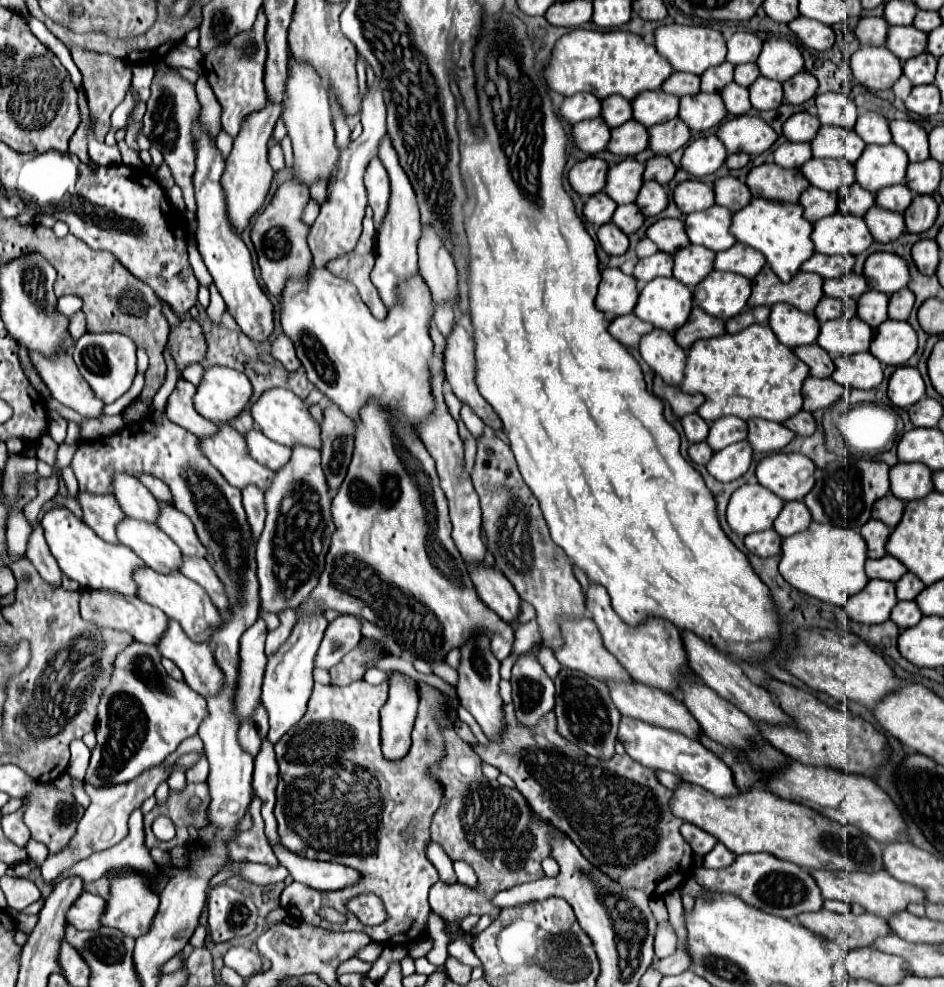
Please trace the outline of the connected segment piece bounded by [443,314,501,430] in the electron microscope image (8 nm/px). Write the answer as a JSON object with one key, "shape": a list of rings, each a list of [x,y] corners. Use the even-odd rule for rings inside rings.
{"shape":[[[459,316],[453,324],[453,330],[451,334],[447,336],[447,344],[445,344],[445,350],[443,350],[443,362],[445,362],[445,374],[447,374],[447,382],[451,384],[455,396],[463,402],[463,404],[469,404],[473,408],[473,412],[487,424],[491,426],[493,430],[501,430],[501,420],[499,416],[493,412],[491,404],[479,394],[477,390],[477,384],[473,380],[473,326],[471,326],[471,320],[469,316]]]}

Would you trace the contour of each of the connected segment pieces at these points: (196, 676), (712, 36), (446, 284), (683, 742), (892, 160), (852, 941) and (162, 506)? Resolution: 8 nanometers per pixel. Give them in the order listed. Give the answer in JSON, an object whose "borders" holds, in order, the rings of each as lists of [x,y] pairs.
{"borders":[[[[169,620],[167,630],[157,642],[161,656],[173,660],[183,672],[185,682],[201,696],[211,696],[221,688],[221,670],[213,660],[211,646],[207,642],[191,640],[175,620]]],[[[669,24],[659,26],[655,30],[655,48],[661,56],[669,60],[673,70],[679,72],[691,72],[691,74],[703,74],[707,68],[719,66],[725,62],[727,56],[727,44],[719,30],[703,28],[703,26],[683,26],[683,24]]],[[[423,224],[423,234],[419,238],[419,274],[427,282],[437,304],[443,300],[455,302],[457,270],[443,238],[431,224]]],[[[621,718],[621,726],[619,726],[619,742],[623,744],[625,752],[637,760],[639,764],[651,768],[651,770],[667,770],[673,772],[675,776],[679,776],[685,782],[703,786],[705,790],[713,792],[715,796],[733,796],[737,794],[737,786],[733,784],[733,772],[731,768],[711,750],[707,750],[701,742],[691,740],[687,736],[683,736],[677,730],[669,730],[669,728],[661,728],[637,718]]],[[[891,142],[885,146],[867,146],[861,158],[855,162],[857,184],[869,192],[903,184],[909,160],[905,152]]],[[[817,910],[817,912],[803,912],[797,916],[797,920],[809,928],[811,932],[827,938],[837,940],[841,948],[859,948],[859,946],[873,946],[873,940],[877,936],[883,936],[889,932],[889,926],[883,918],[873,916],[869,912],[857,916],[857,914],[837,914],[829,910]]],[[[159,502],[159,514],[155,524],[181,548],[183,554],[205,556],[205,548],[201,548],[191,520],[183,512],[177,512],[177,508],[173,508],[171,504]]]]}

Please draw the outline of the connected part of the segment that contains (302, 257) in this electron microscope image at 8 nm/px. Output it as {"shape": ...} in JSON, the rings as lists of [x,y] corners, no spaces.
{"shape":[[[287,180],[277,188],[273,200],[255,218],[255,224],[251,228],[251,242],[259,256],[261,278],[267,286],[267,292],[273,296],[281,294],[281,288],[285,286],[285,280],[289,276],[305,276],[305,272],[309,272],[311,268],[313,256],[305,240],[309,226],[301,222],[301,212],[307,202],[309,202],[307,186],[303,186],[301,182],[297,184],[297,180]]]}

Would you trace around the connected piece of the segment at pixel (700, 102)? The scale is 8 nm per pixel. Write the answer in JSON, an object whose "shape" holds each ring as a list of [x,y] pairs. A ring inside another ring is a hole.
{"shape":[[[699,92],[695,96],[683,96],[681,106],[679,106],[679,118],[697,132],[709,130],[713,126],[719,126],[721,120],[725,118],[727,110],[723,104],[723,98],[713,92],[705,94]]]}

